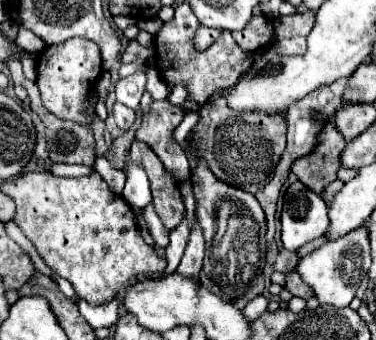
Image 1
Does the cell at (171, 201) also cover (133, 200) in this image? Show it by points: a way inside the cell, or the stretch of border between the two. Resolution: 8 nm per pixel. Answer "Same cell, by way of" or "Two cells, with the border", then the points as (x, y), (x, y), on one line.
Two cells, with the border (132, 160), (144, 166), (144, 169), (148, 174), (148, 179), (150, 180), (150, 189), (153, 197), (152, 203)

